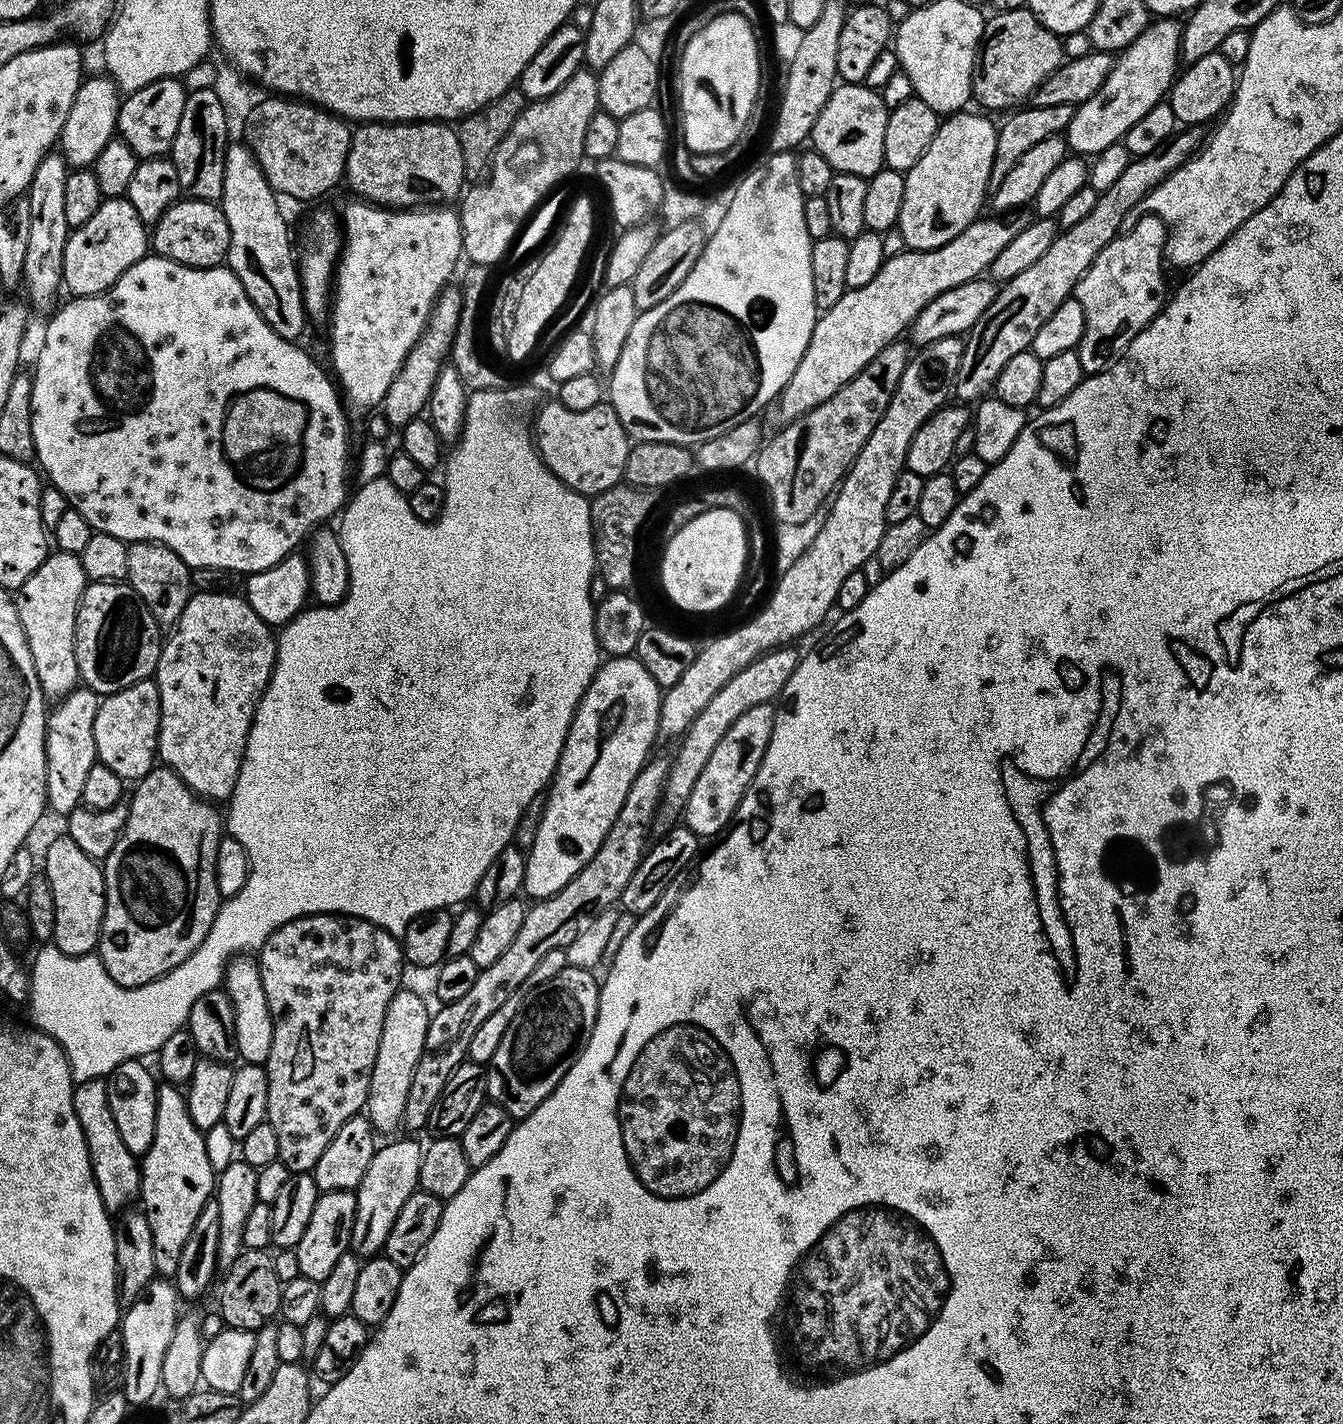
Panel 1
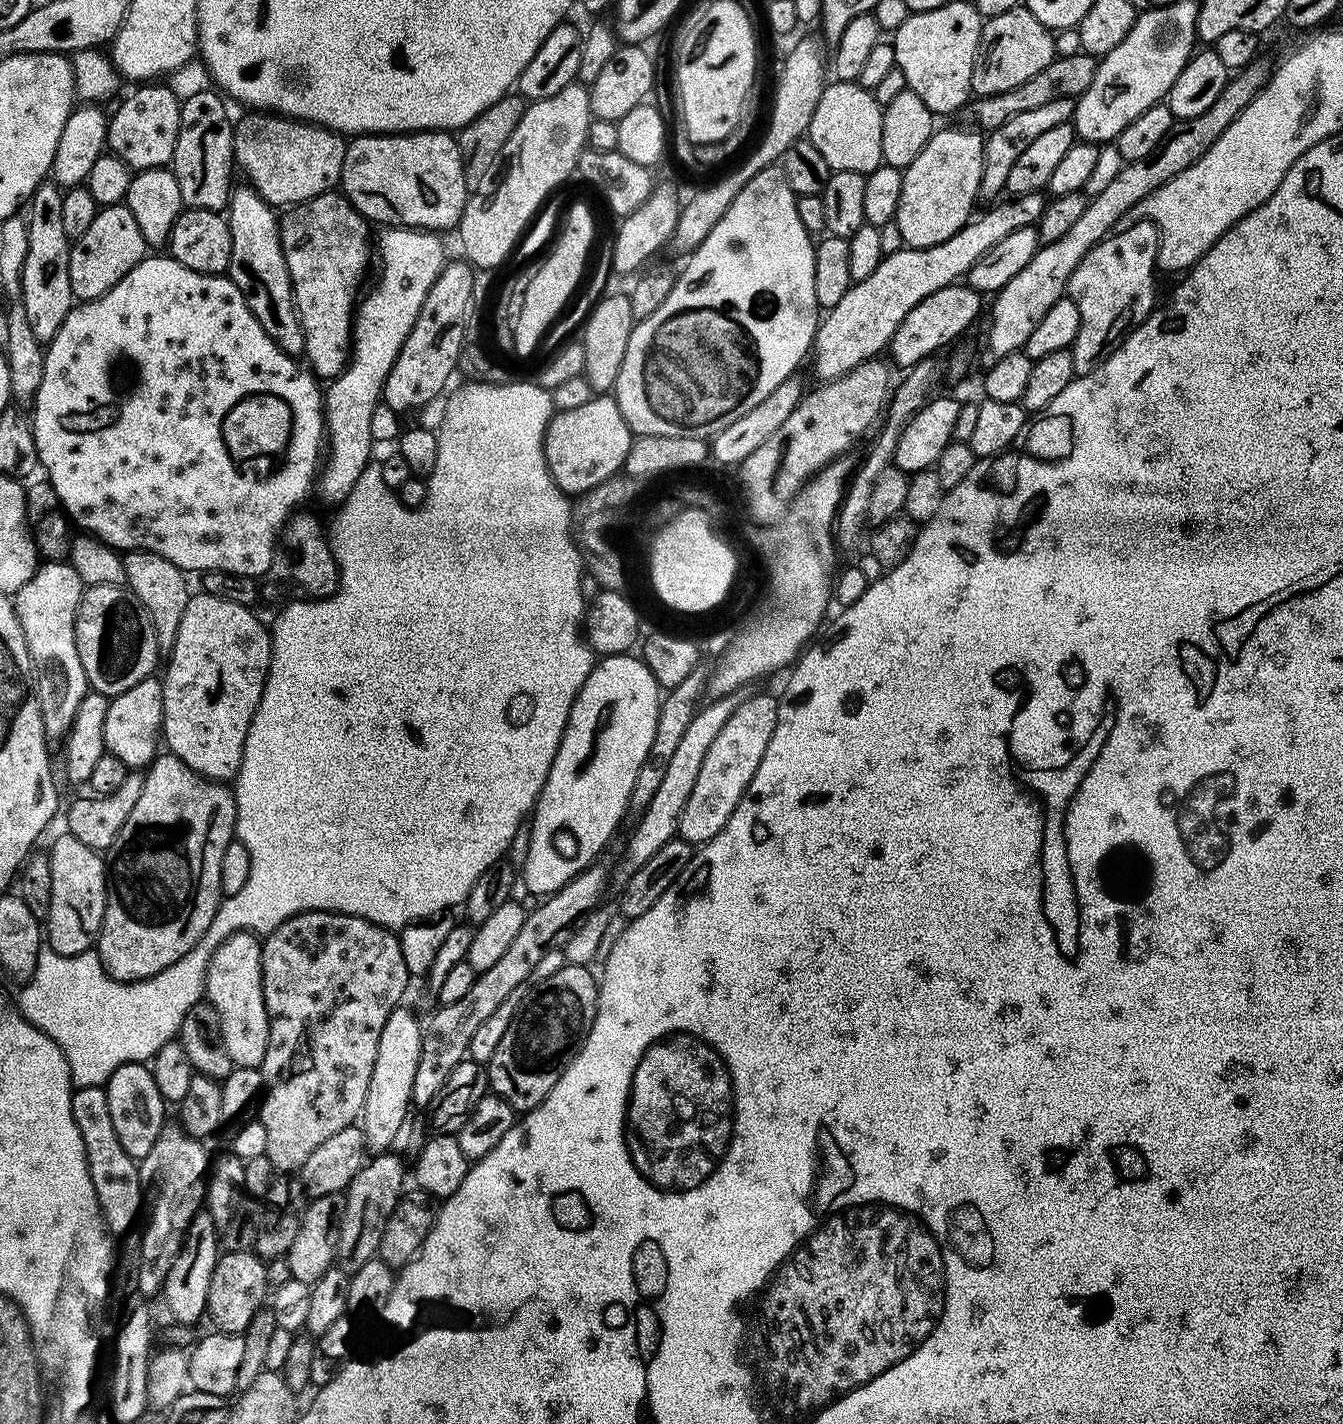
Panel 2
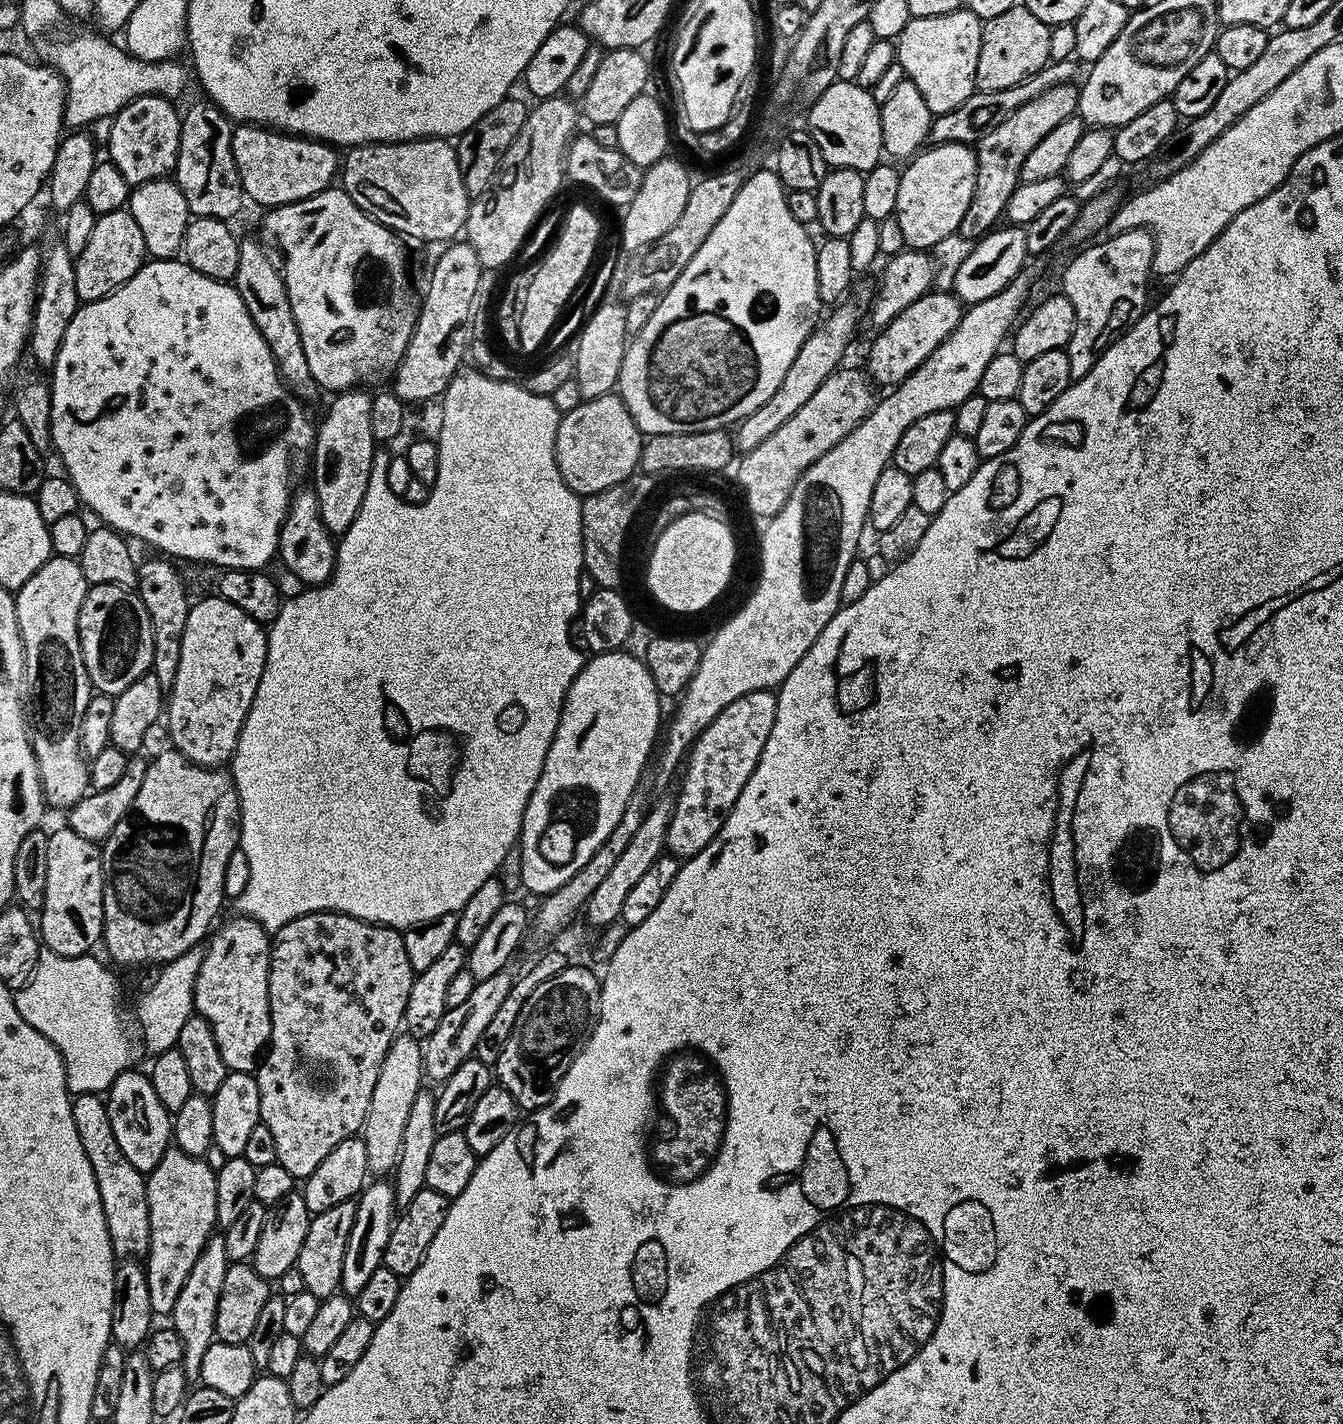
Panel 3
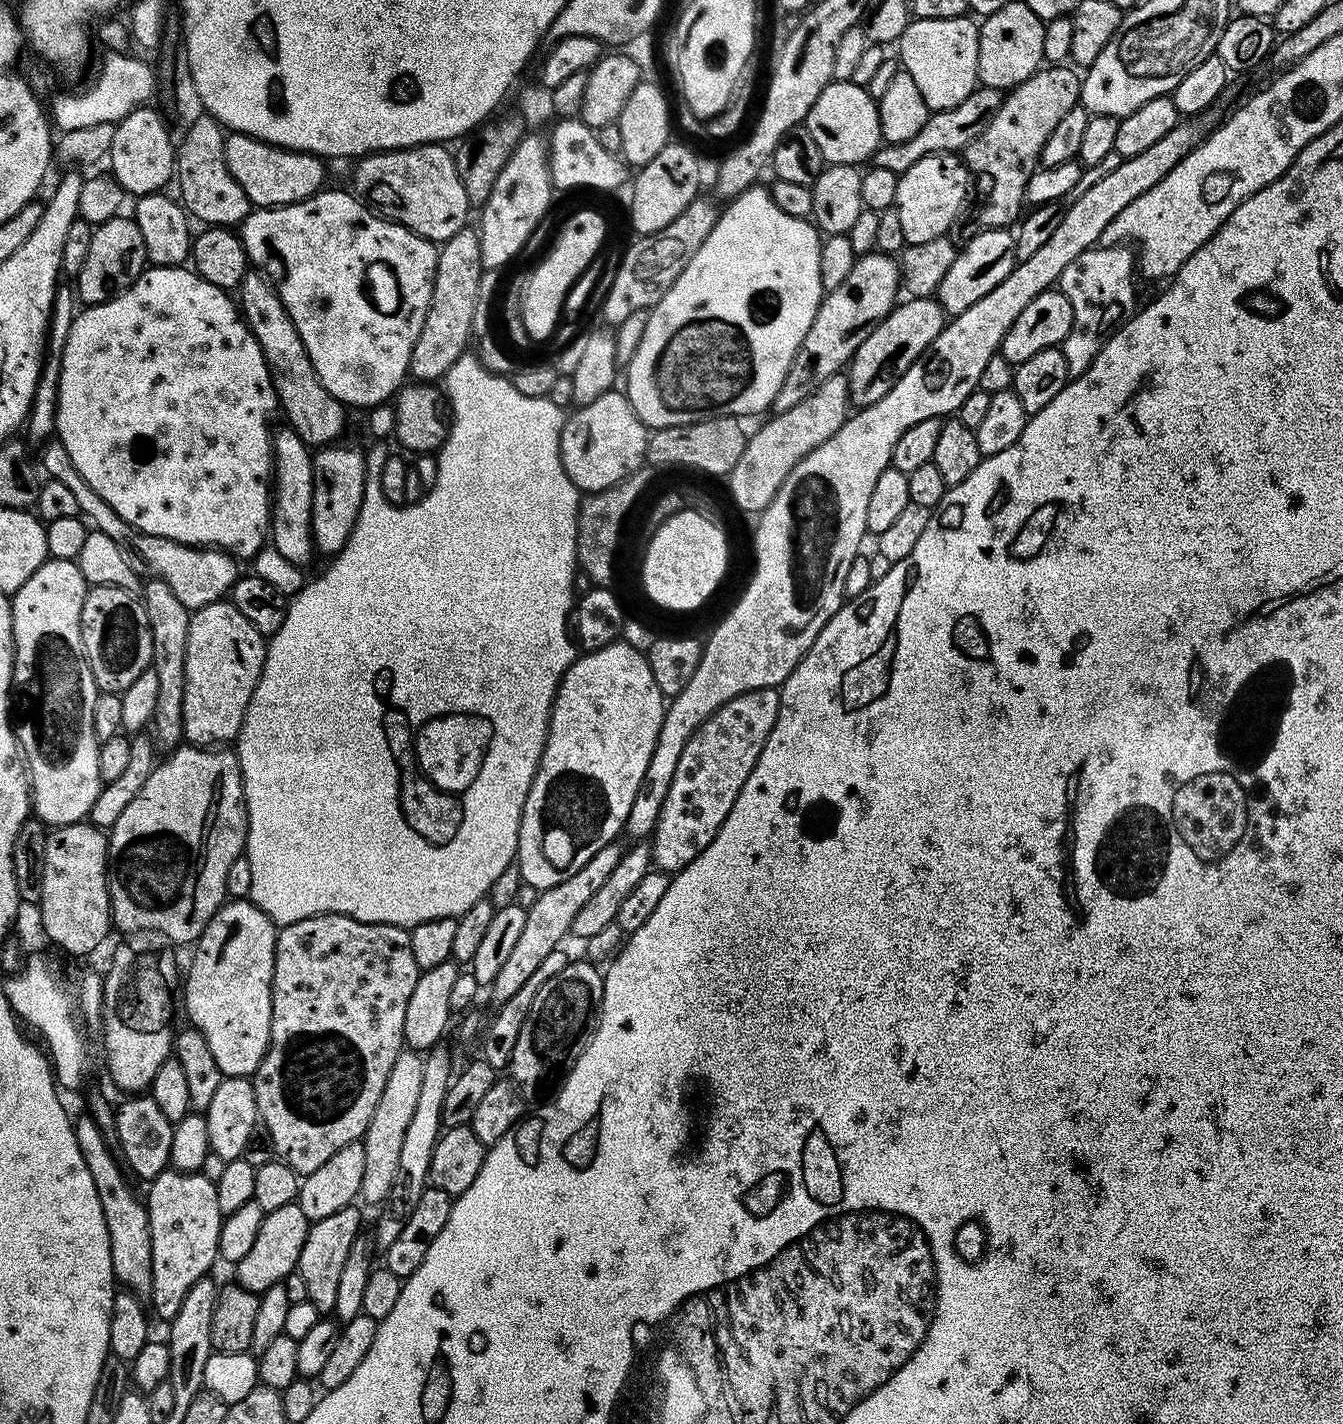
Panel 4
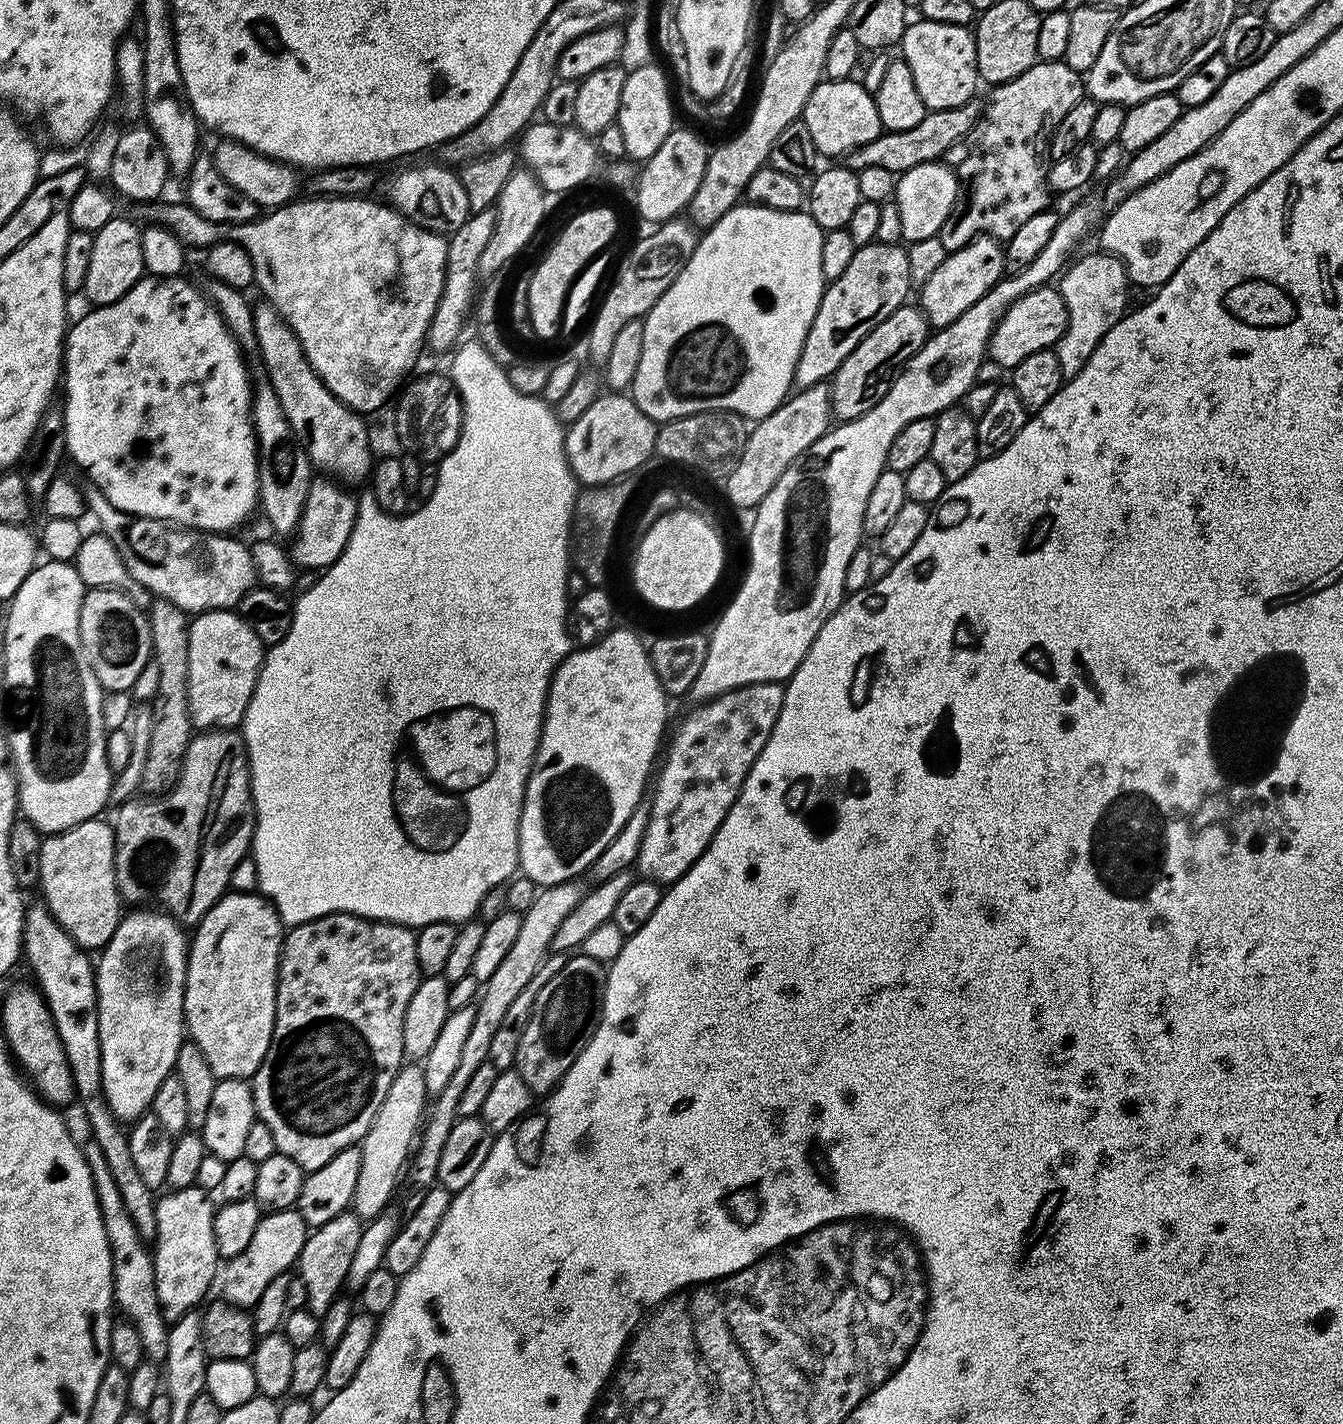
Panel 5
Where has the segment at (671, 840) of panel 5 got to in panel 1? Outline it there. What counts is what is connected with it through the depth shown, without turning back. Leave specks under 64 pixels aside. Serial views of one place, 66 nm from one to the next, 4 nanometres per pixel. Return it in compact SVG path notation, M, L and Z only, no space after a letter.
M772 704L754 706L754 710L746 710L746 714L726 730L722 742L714 746L714 754L710 754L710 762L706 762L698 782L694 782L694 790L684 807L683 823L695 836L716 838L731 824L736 808L766 754L775 721L776 708Z

